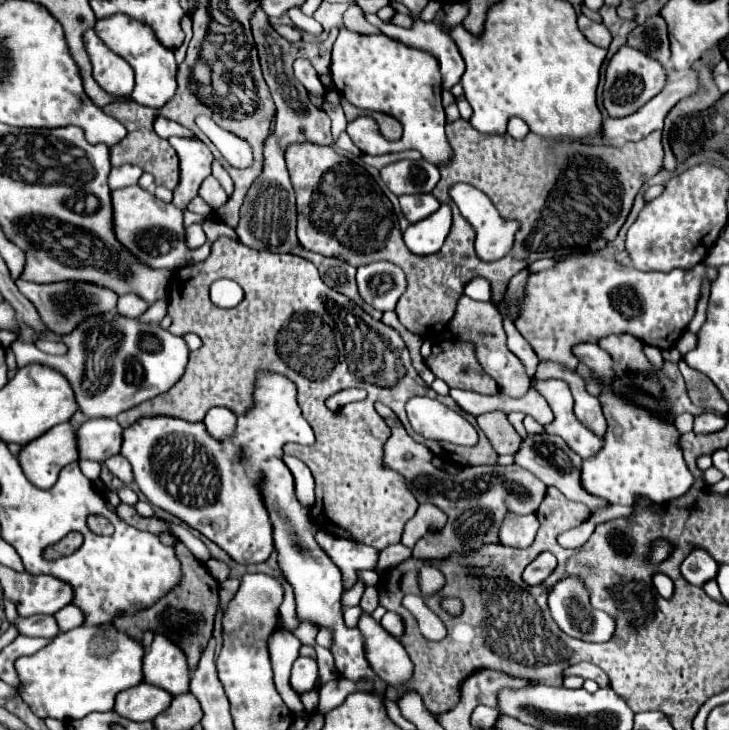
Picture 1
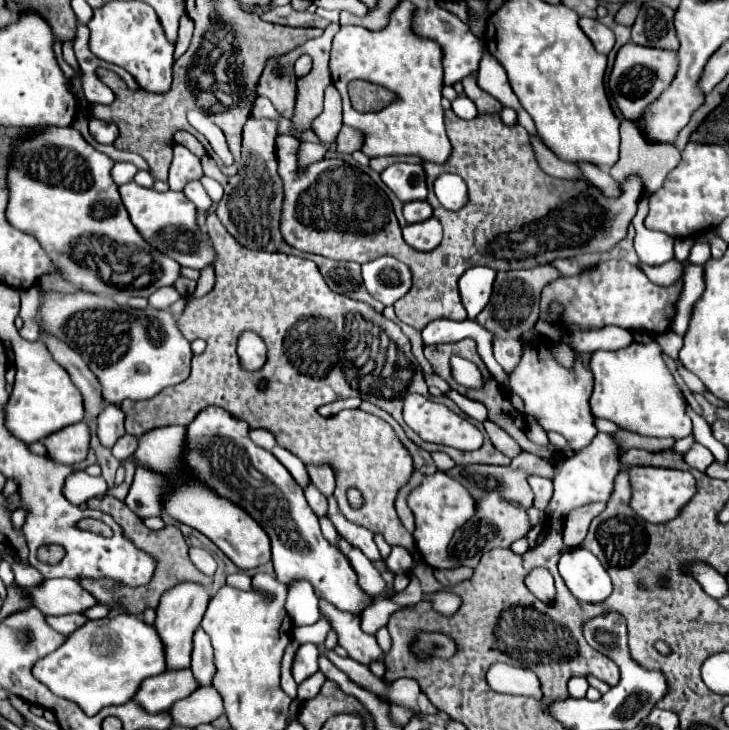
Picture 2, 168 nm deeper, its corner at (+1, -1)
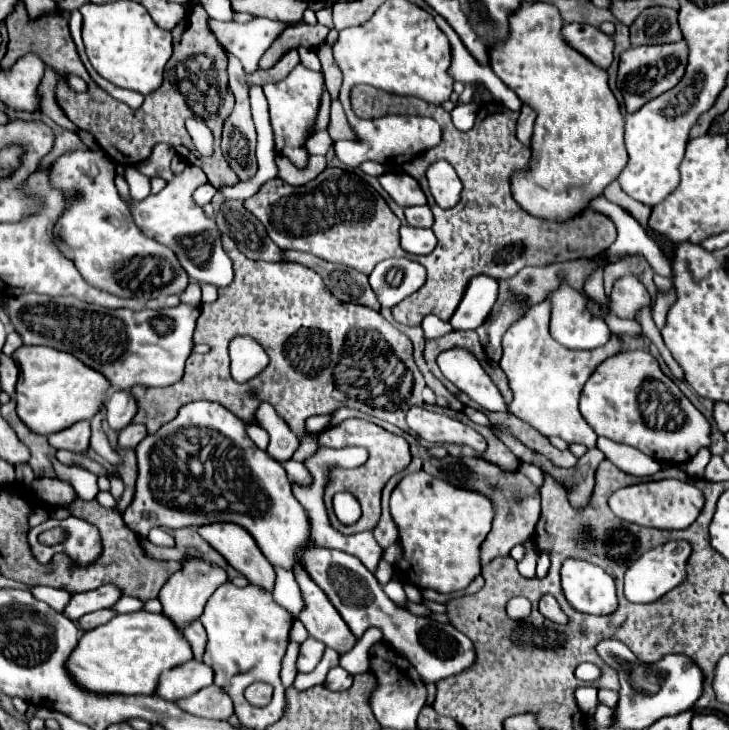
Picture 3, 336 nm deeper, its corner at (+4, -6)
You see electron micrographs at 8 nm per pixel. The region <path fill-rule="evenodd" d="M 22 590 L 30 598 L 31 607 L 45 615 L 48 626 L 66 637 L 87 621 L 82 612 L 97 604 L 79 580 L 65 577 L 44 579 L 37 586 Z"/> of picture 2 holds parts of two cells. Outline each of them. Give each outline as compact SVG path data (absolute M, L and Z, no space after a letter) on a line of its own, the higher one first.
M65 577L44 579L37 586L22 587L30 598L31 607L45 616L62 616L82 613L97 604L96 598L87 592L79 580Z
M73 613L62 616L45 616L45 621L53 630L68 637L69 634L72 634L72 632L75 632L80 626L83 626L87 619L82 613Z

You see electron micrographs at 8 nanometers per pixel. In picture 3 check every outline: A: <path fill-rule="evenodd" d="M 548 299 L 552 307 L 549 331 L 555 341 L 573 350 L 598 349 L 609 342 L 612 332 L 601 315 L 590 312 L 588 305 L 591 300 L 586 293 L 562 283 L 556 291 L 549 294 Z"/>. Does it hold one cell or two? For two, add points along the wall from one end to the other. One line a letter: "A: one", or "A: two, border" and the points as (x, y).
A: one

